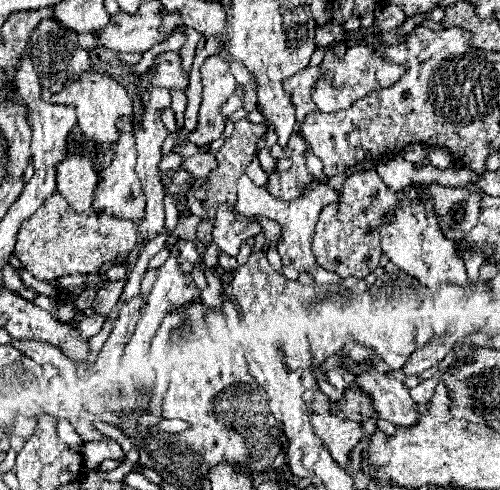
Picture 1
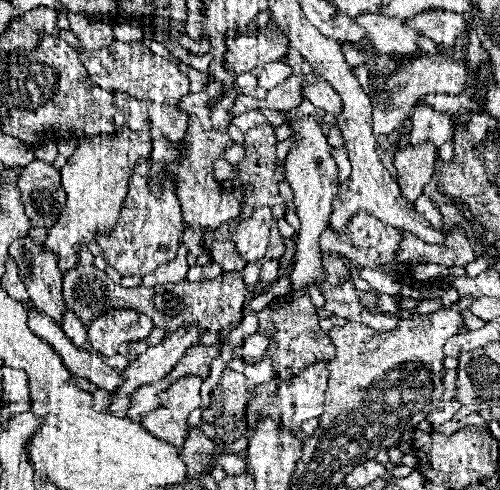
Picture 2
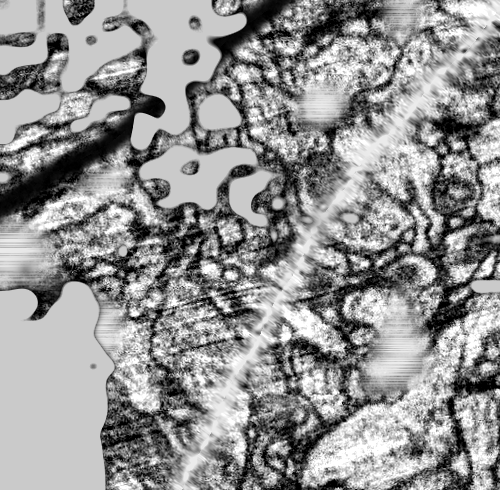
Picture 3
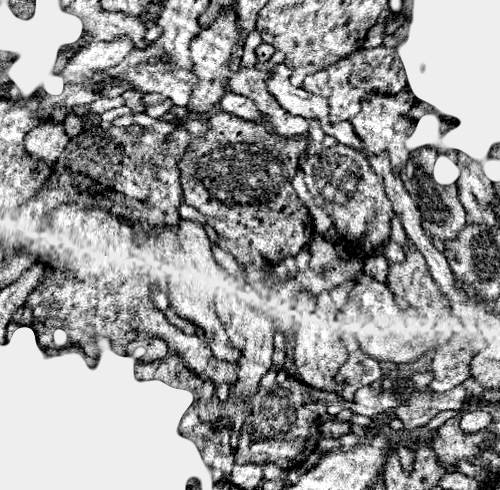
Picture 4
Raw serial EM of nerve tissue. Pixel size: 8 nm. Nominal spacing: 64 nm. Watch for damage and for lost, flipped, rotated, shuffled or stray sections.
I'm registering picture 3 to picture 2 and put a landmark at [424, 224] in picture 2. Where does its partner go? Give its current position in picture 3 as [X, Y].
[42, 214]

